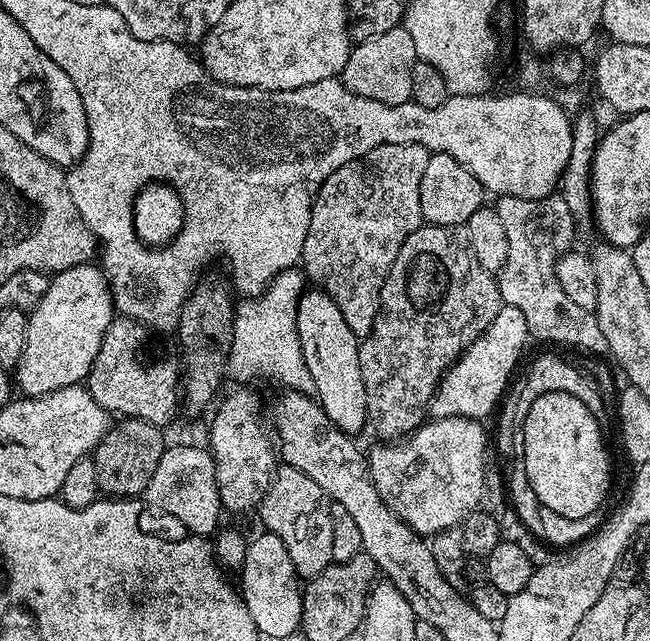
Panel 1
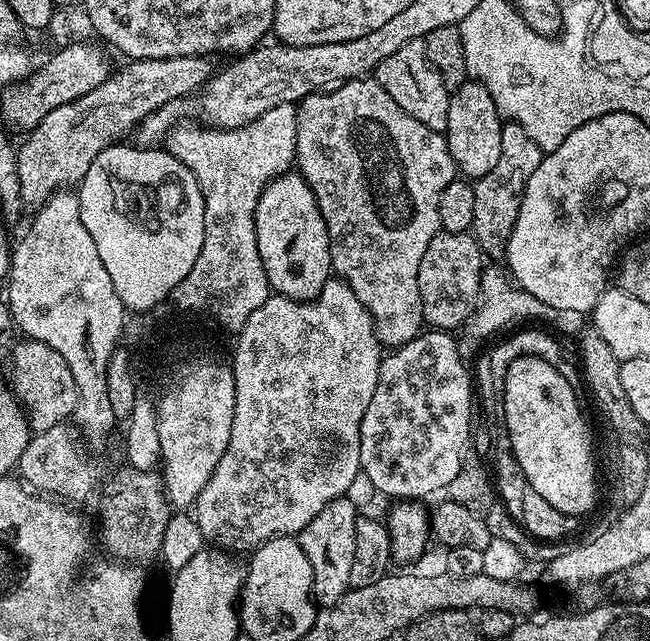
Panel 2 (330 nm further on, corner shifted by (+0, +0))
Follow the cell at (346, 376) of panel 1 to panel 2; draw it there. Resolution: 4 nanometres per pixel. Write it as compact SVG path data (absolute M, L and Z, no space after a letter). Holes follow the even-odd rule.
M289 170L284 175L274 178L262 190L256 207L256 237L258 238L258 258L262 258L262 266L266 270L269 289L277 296L285 296L291 300L314 300L333 275L330 258L330 238L326 230L326 222L318 210L318 202L314 198L314 190L310 190L299 171Z

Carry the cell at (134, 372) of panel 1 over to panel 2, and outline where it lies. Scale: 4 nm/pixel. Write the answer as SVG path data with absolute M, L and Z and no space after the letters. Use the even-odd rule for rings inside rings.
M24 338L21 341L21 344L20 341L13 343L10 349L10 357L12 356L10 384L26 405L31 431L38 433L50 430L50 426L58 426L71 417L78 402L78 386L74 386L74 374L70 374L70 366L66 358L58 354L58 350L50 350L50 346L37 340Z

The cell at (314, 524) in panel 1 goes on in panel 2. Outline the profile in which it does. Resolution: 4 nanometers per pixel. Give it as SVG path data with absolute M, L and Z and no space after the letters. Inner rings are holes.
M341 498L330 502L321 512L314 514L310 526L298 533L302 554L310 562L312 571L312 594L315 603L327 606L338 602L350 588L350 570L354 563L354 530L358 509L354 502Z

